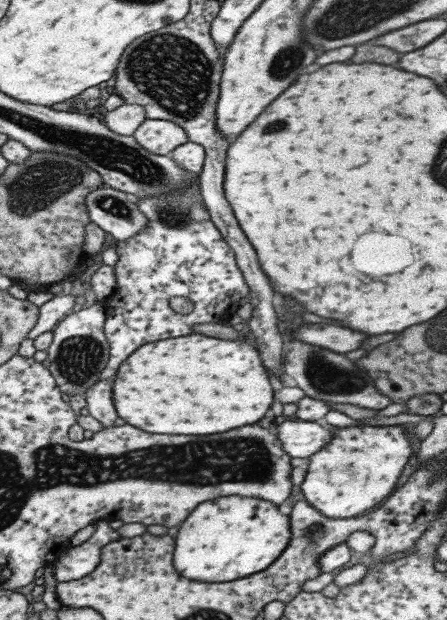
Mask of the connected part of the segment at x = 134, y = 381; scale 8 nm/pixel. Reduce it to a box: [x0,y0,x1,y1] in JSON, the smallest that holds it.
[113,334,273,434]

